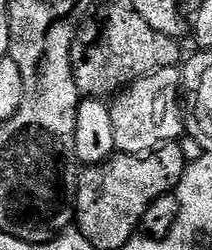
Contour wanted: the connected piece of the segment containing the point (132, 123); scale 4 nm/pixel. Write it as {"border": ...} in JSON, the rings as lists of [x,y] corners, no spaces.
{"border":[[[177,68],[161,69],[132,82],[113,98],[110,114],[112,132],[116,135],[114,147],[119,153],[149,153],[164,144],[177,142],[178,136],[183,136],[184,133],[184,105],[180,100],[179,70]]]}

